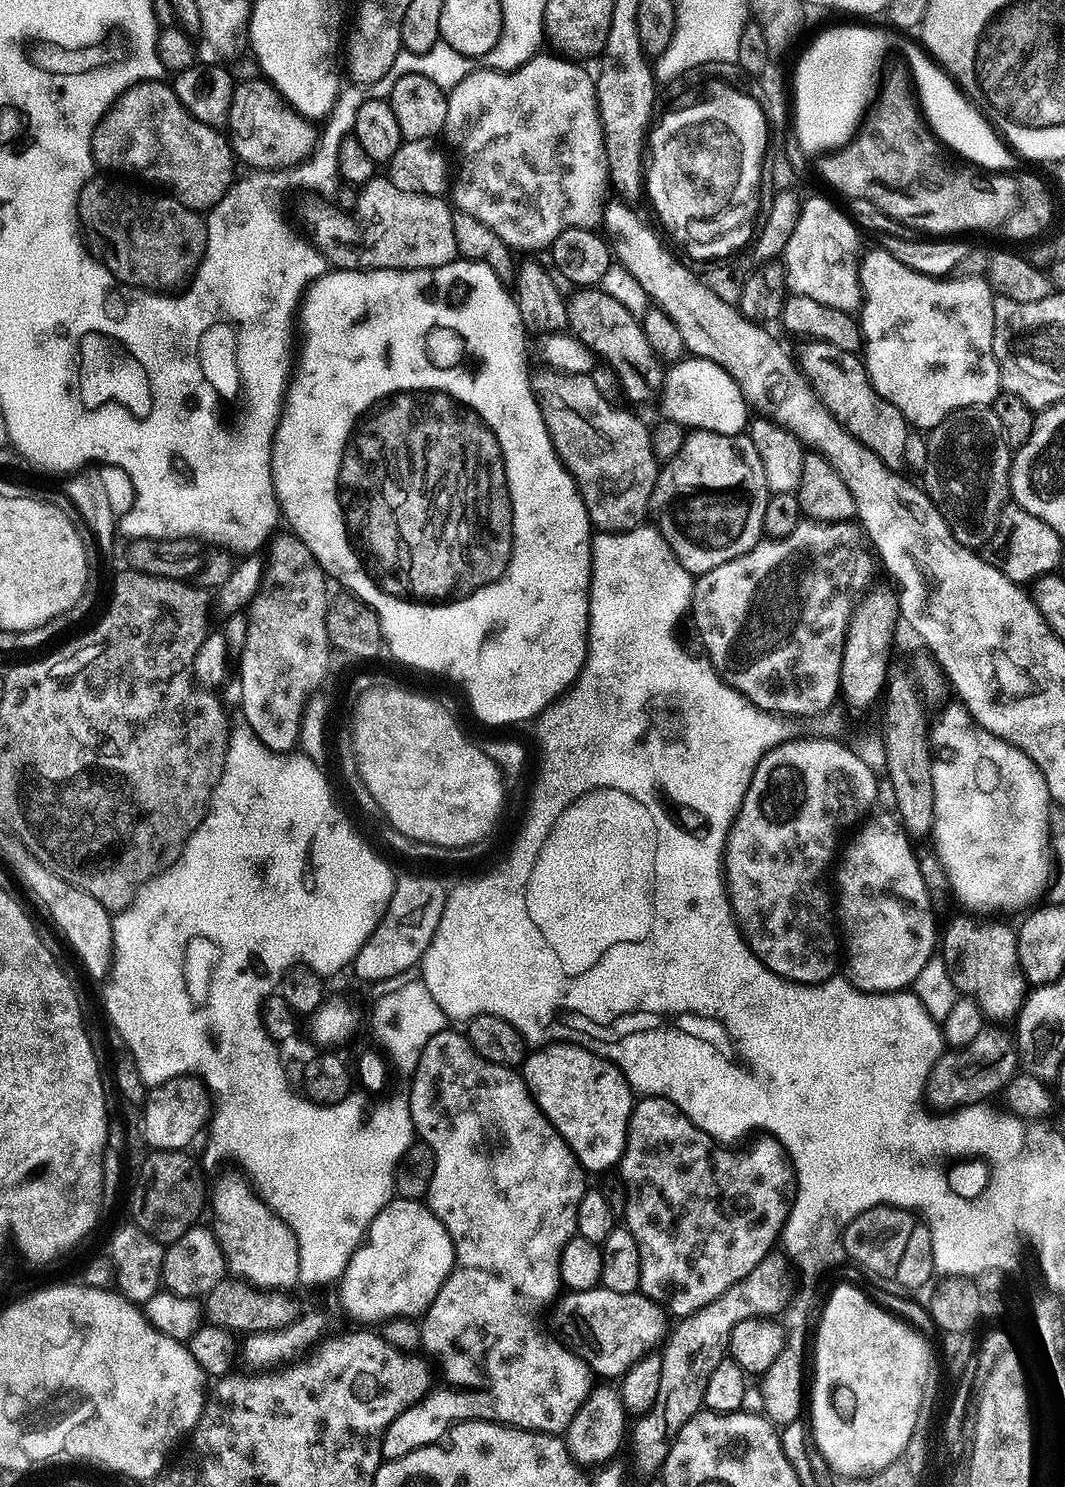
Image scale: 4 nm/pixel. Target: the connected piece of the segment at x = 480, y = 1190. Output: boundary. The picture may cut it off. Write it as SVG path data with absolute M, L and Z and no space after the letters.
M451 1027L443 1028L430 1038L430 1042L426 1042L416 1067L411 1069L412 1089L409 1090L408 1096L406 1095L415 1135L423 1143L432 1147L436 1159L434 1178L430 1182L426 1203L430 1211L446 1226L456 1255L454 1266L446 1282L442 1282L442 1290L438 1290L438 1298L434 1298L434 1302L424 1311L420 1320L420 1348L429 1357L437 1356L440 1359L440 1366L444 1370L444 1385L441 1388L440 1385L433 1387L428 1395L423 1396L417 1404L411 1404L405 1412L398 1414L398 1418L394 1418L394 1422L390 1422L390 1426L386 1426L384 1436L380 1440L380 1454L384 1460L402 1458L410 1454L410 1450L418 1450L427 1444L436 1443L453 1424L461 1420L491 1420L493 1424L508 1424L511 1428L525 1428L531 1432L563 1434L568 1431L574 1414L584 1404L585 1397L594 1386L594 1376L588 1365L573 1355L563 1343L540 1336L540 1330L536 1326L536 1315L543 1310L544 1304L548 1302L550 1304L557 1297L562 1288L560 1251L569 1238L576 1235L578 1202L582 1202L582 1194L586 1190L586 1184L584 1184L586 1173L570 1150L570 1146L566 1146L558 1130L554 1130L554 1126L544 1117L542 1110L534 1102L523 1075L517 1069L498 1066L482 1058L474 1050L474 1046L470 1046L468 1037L463 1031L452 1031Z

